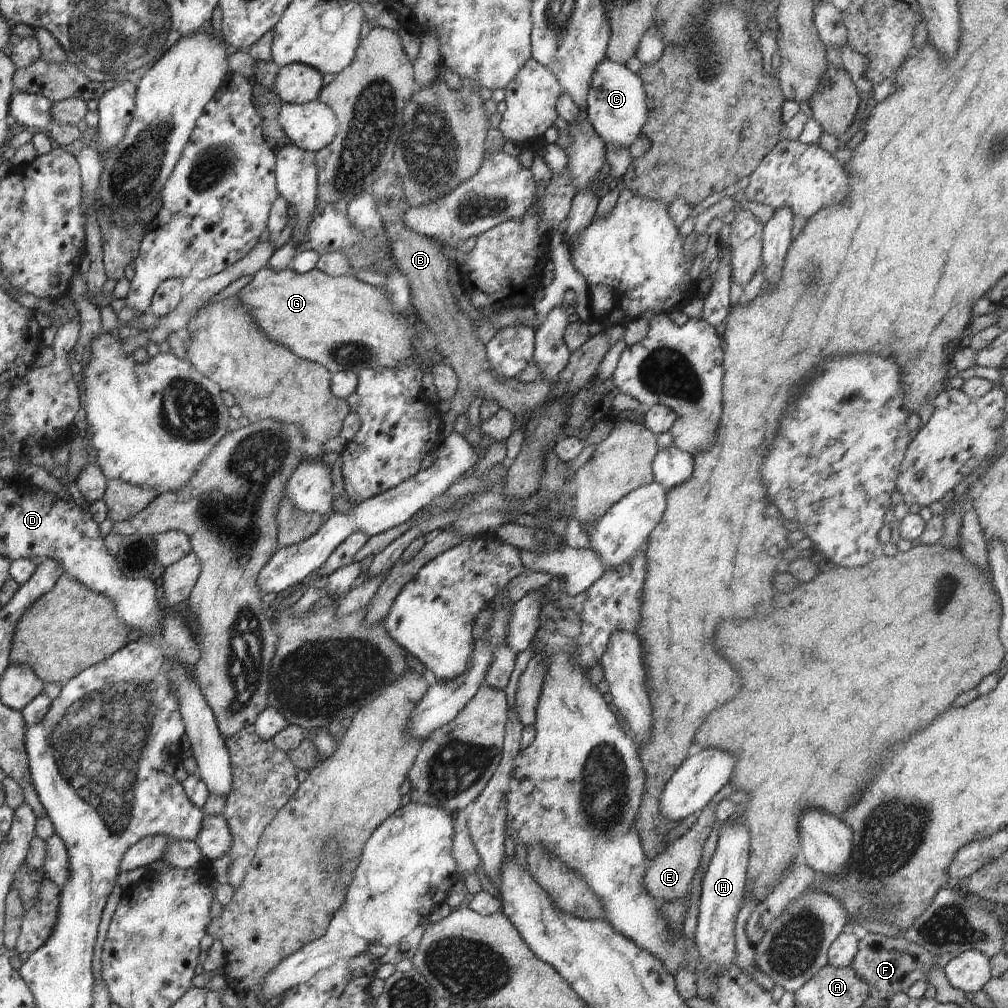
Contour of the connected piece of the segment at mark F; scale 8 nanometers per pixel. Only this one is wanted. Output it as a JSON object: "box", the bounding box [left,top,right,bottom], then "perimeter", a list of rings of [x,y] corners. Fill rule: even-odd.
{"box":[852,933,936,1001],"perimeter":[[[867,933],[858,941],[858,952],[852,961],[854,972],[869,984],[869,996],[876,1001],[891,999],[898,992],[907,990],[916,981],[924,981],[933,968],[936,957],[918,944],[904,937],[887,937],[880,933]]]}

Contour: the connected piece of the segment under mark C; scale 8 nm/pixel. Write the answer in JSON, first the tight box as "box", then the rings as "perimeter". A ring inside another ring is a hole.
{"box":[586,59,648,149],"perimeter":[[[605,59],[591,77],[586,117],[605,144],[629,149],[642,136],[642,126],[648,120],[644,84],[626,66]]]}

